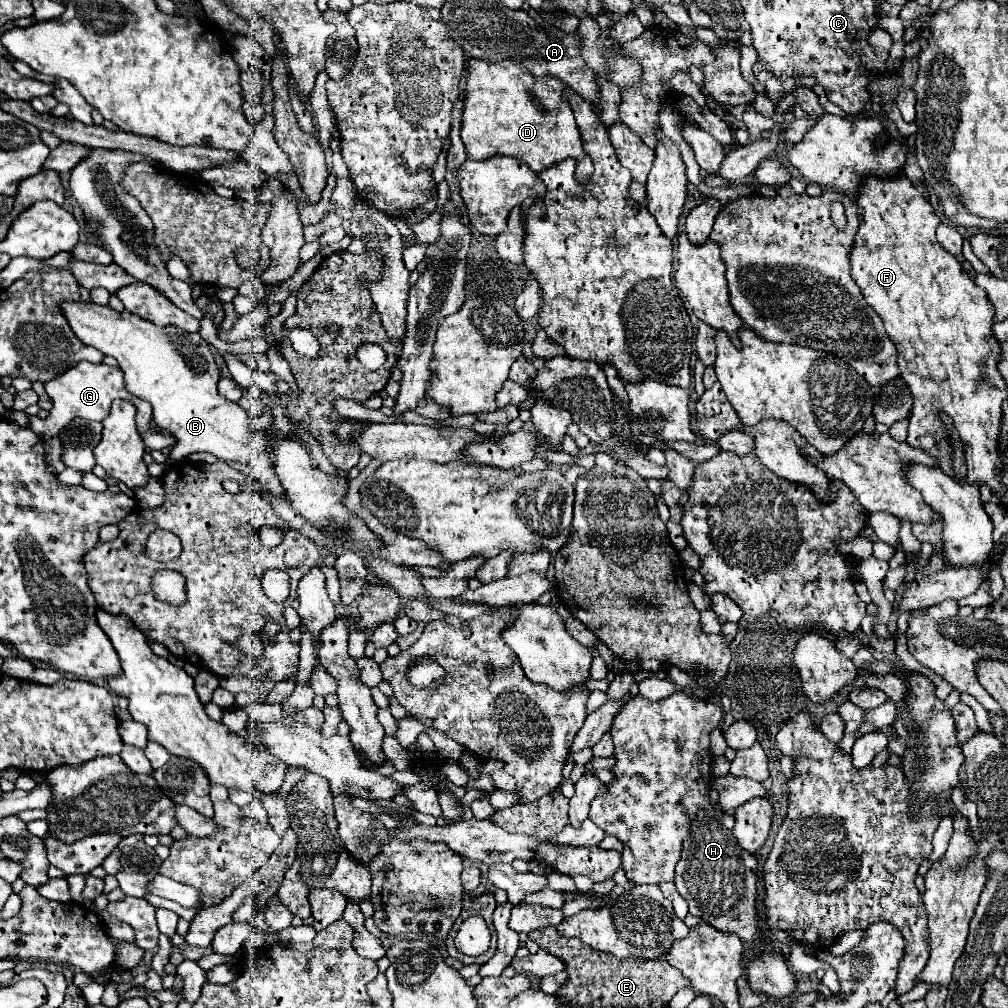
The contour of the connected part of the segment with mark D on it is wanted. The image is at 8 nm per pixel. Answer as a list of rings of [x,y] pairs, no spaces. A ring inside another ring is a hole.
[[[471,58],[471,60],[469,60],[469,62],[467,62],[467,82],[465,82],[465,98],[463,98],[463,116],[461,116],[461,140],[463,140],[463,144],[465,144],[465,152],[467,152],[467,158],[469,158],[469,160],[485,160],[485,158],[489,158],[489,156],[493,156],[493,154],[499,154],[499,156],[513,156],[513,158],[517,158],[517,160],[521,160],[521,162],[523,162],[523,164],[527,164],[527,166],[529,166],[529,168],[531,168],[531,170],[533,170],[533,172],[541,172],[541,170],[545,170],[545,168],[549,168],[549,166],[553,166],[553,164],[557,164],[557,162],[561,162],[561,160],[565,160],[565,158],[575,158],[575,160],[577,160],[577,180],[579,180],[579,182],[587,182],[587,180],[589,180],[589,176],[591,176],[591,172],[593,172],[593,164],[591,164],[591,160],[589,160],[589,156],[587,156],[587,154],[585,154],[585,152],[583,152],[583,144],[581,144],[581,136],[579,136],[579,128],[577,128],[577,124],[575,124],[575,116],[573,116],[573,110],[571,110],[571,106],[569,106],[569,102],[567,102],[567,100],[565,100],[565,98],[563,98],[563,90],[565,90],[565,88],[567,88],[567,84],[563,84],[563,82],[561,82],[561,80],[555,80],[555,78],[551,78],[551,94],[549,94],[549,82],[545,82],[545,84],[543,84],[543,88],[537,88],[537,86],[535,86],[535,92],[533,92],[533,86],[531,86],[531,80],[529,80],[529,78],[531,78],[531,74],[529,74],[529,72],[527,72],[527,70],[525,70],[525,66],[523,66],[523,64],[519,64],[519,62],[513,62],[513,60],[501,60],[501,62],[489,62],[489,60],[477,60],[477,58]],[[531,92],[533,92],[533,94],[535,94],[535,96],[537,96],[537,98],[539,98],[539,102],[541,102],[541,104],[543,104],[543,108],[545,108],[545,112],[543,112],[543,110],[539,110],[539,108],[537,108],[537,106],[535,106],[535,104],[533,104],[533,98],[531,98],[531,96],[529,96],[529,94],[531,94]]]

